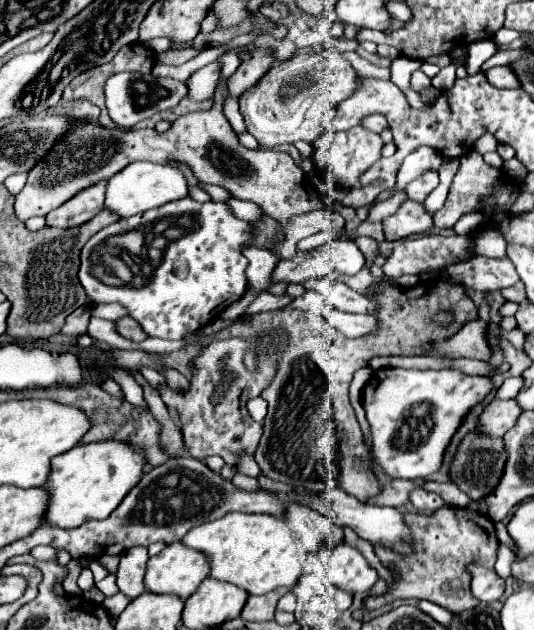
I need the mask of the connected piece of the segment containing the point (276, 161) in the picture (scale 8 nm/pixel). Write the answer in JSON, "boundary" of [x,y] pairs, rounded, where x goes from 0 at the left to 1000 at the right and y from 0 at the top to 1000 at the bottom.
{"boundary":[[[427,127],[408,130],[401,165],[393,175],[356,178],[337,184],[322,203],[307,213],[270,203],[270,206],[221,206],[195,203],[172,187],[165,203],[135,210],[127,222],[112,222],[60,273],[52,273],[52,289],[30,311],[30,343],[45,352],[60,343],[86,343],[101,330],[112,330],[120,317],[142,311],[172,292],[210,283],[217,273],[232,270],[243,257],[281,254],[296,260],[341,257],[348,260],[371,289],[404,292],[423,298],[438,314],[476,321],[494,340],[509,343],[524,356],[536,356],[547,343],[603,330],[599,308],[588,295],[573,295],[573,276],[562,263],[536,244],[517,238],[464,238],[446,225],[442,210],[431,203],[416,168],[427,152]]]}

